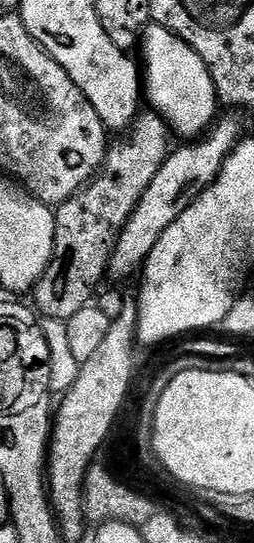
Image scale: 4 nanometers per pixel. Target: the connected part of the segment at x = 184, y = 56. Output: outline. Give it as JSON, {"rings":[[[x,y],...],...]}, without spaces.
{"rings":[[[150,25],[141,39],[141,70],[145,75],[145,94],[151,97],[150,109],[167,122],[170,129],[183,140],[195,140],[207,133],[216,121],[215,109],[221,103],[215,95],[215,85],[209,76],[205,60],[181,36],[164,26]]]}

